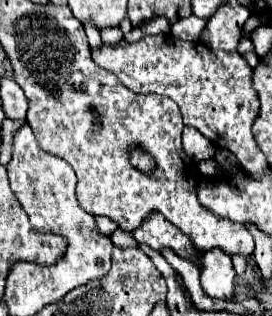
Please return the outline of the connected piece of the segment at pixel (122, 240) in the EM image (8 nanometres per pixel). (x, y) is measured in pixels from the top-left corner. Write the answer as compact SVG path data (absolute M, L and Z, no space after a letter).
M117 229L113 235L111 235L111 241L115 247L135 247L137 241L133 237L133 233L125 233L121 229Z

